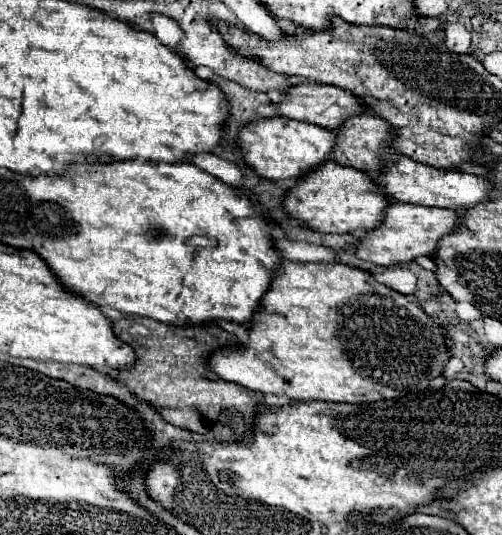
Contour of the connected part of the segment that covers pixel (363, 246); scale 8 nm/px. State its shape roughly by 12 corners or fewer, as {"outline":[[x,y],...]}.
{"outline":[[394,202],[356,254],[386,268],[434,256],[448,208]]}

